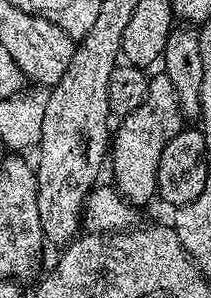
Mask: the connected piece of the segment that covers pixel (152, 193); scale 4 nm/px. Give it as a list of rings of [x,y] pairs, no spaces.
[[[162,72],[156,74],[156,78],[152,77],[147,83],[145,100],[141,104],[141,108],[137,108],[137,112],[129,112],[118,123],[119,127],[116,130],[114,127],[113,145],[109,150],[109,170],[111,166],[112,172],[115,173],[113,185],[119,191],[119,195],[136,208],[143,208],[150,198],[156,197],[157,164],[161,164],[161,152],[165,152],[165,144],[169,144],[169,140],[173,140],[173,136],[177,136],[185,129],[185,119],[177,104],[177,92],[173,92],[173,83],[167,74]]]

